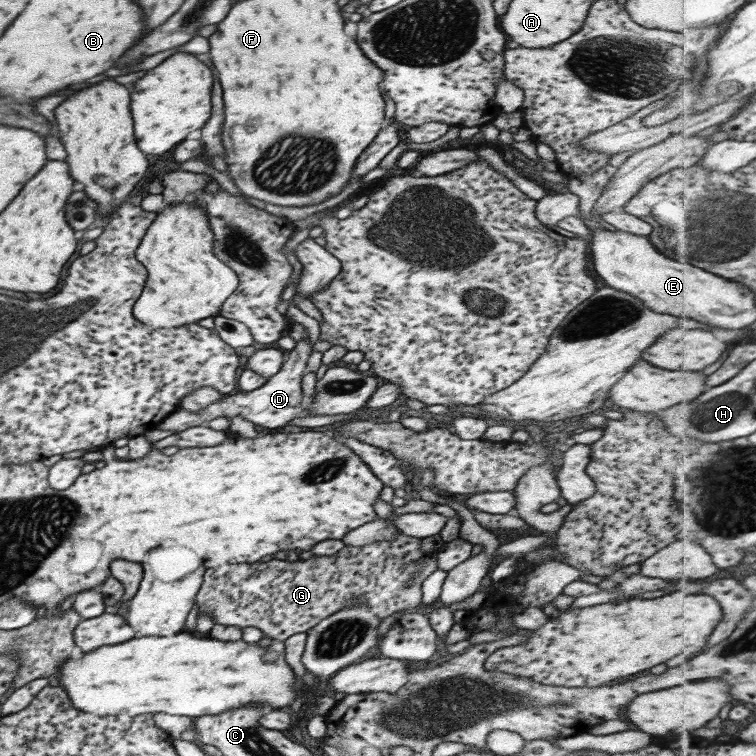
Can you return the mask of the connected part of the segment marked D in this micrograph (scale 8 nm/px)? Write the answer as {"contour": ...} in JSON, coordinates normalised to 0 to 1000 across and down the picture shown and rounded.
{"contour":[[[403,444],[398,450],[389,452],[389,459],[377,466],[376,478],[372,480],[369,491],[356,499],[348,507],[348,511],[332,516],[332,519],[310,517],[300,520],[294,522],[292,528],[279,532],[274,538],[269,538],[269,541],[261,545],[250,545],[237,537],[218,553],[213,554],[213,558],[206,561],[206,566],[210,569],[226,569],[226,571],[234,573],[253,563],[271,562],[275,556],[282,556],[282,553],[304,554],[308,550],[316,550],[316,553],[321,553],[321,556],[327,556],[327,558],[335,562],[356,566],[361,570],[374,567],[381,563],[385,556],[407,550],[406,542],[401,537],[402,526],[397,515],[397,503],[402,495],[410,467],[411,454],[406,444]]]}

